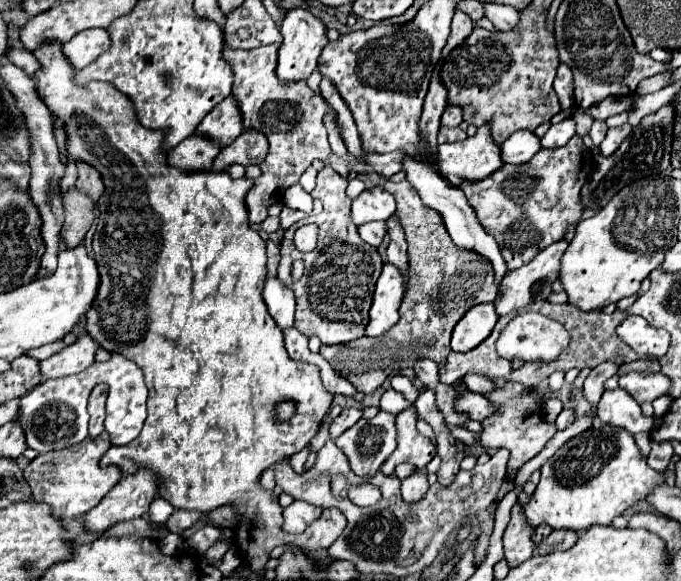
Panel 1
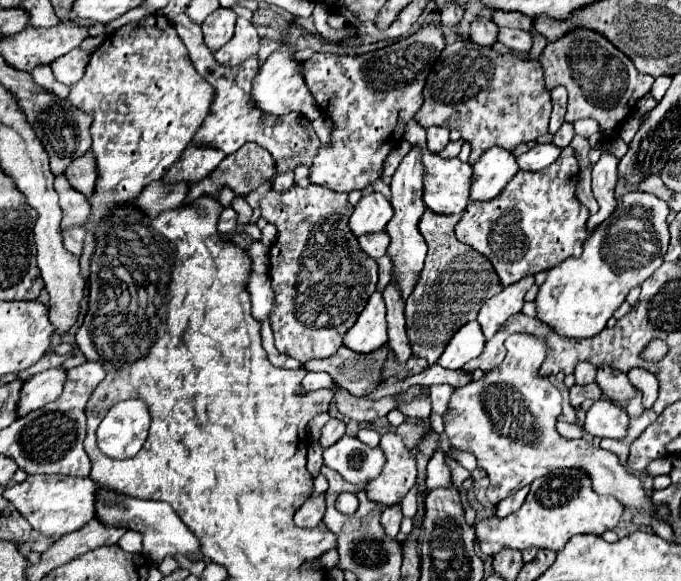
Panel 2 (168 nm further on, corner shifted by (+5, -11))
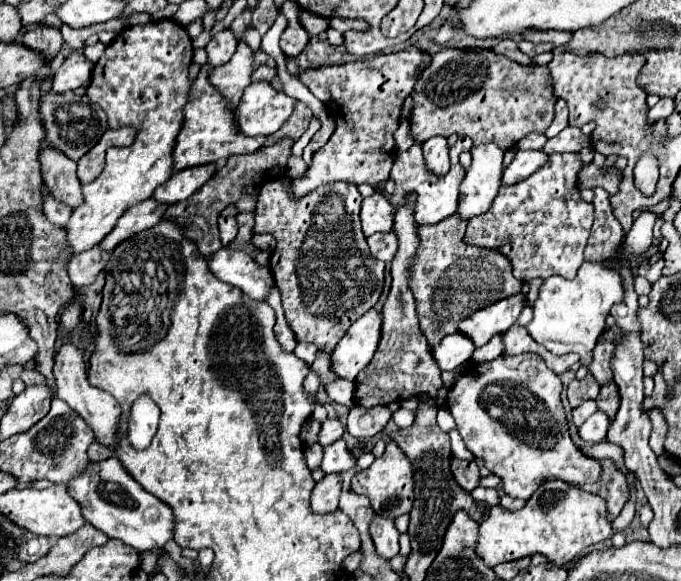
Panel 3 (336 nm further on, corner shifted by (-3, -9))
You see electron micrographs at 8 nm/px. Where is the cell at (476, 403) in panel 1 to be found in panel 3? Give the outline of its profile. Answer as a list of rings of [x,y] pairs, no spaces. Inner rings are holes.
[[[406,202],[406,206],[402,206],[394,216],[394,232],[400,240],[400,248],[392,262],[392,288],[382,306],[382,338],[378,350],[374,352],[374,358],[370,360],[366,370],[362,370],[356,378],[356,392],[354,392],[356,404],[366,410],[374,406],[388,406],[392,402],[400,402],[418,394],[436,396],[436,392],[442,388],[440,368],[436,366],[430,354],[426,338],[418,330],[414,296],[408,288],[410,258],[416,254],[418,248],[416,228],[418,226],[414,222],[414,206]]]

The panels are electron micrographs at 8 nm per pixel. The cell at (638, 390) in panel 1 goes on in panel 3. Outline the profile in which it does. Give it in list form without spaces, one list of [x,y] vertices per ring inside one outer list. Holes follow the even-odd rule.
[[[598,340],[598,344],[592,350],[592,362],[588,366],[590,374],[596,378],[598,384],[606,384],[612,380],[612,370],[610,370],[610,360],[612,360],[614,344]]]

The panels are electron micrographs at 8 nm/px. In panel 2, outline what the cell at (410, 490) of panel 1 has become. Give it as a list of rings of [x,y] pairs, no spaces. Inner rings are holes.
[[[394,504],[394,508],[386,508],[386,510],[382,512],[382,518],[380,518],[382,526],[386,528],[386,534],[396,536],[396,534],[400,532],[402,518],[404,518],[404,516],[402,516],[402,506],[400,506],[400,504]]]

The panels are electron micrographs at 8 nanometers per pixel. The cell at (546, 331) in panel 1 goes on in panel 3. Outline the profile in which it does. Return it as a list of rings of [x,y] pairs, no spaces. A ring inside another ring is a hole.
[[[520,354],[520,356],[498,356],[492,362],[470,366],[450,388],[448,392],[448,410],[456,420],[458,432],[468,446],[468,450],[484,460],[484,466],[502,478],[504,492],[512,498],[528,500],[542,478],[558,476],[568,482],[590,484],[600,476],[600,462],[588,458],[582,450],[574,448],[568,428],[566,414],[560,400],[562,382],[560,378],[546,368],[544,360],[536,354]]]

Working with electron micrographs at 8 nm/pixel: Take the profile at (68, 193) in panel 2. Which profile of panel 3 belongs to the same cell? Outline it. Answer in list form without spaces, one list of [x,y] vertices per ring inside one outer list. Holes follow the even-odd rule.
[[[46,146],[38,160],[44,186],[54,194],[54,198],[76,208],[82,202],[82,184],[76,176],[76,162],[66,158],[66,154],[58,154],[52,146]]]

